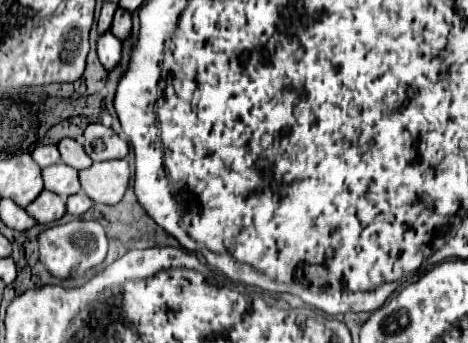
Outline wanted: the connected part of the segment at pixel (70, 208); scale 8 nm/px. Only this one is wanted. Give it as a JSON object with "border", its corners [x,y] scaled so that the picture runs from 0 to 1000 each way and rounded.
{"border":[[[179,560],[154,566],[154,571],[141,583],[141,618],[145,618],[145,624],[158,624],[158,630],[179,624],[192,601],[197,601],[197,589],[192,589],[192,577],[188,577]]]}

